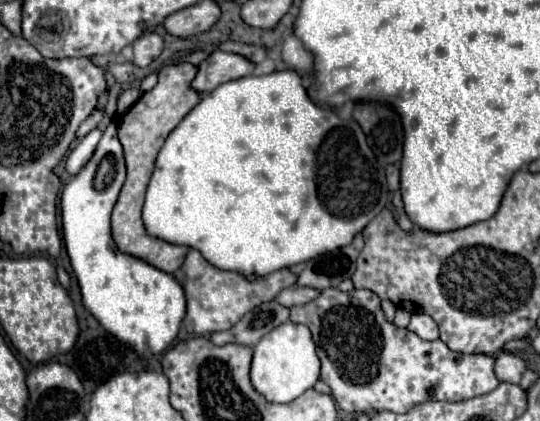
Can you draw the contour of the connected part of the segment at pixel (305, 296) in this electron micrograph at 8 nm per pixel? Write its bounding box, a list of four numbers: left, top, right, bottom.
[276,285,320,307]

